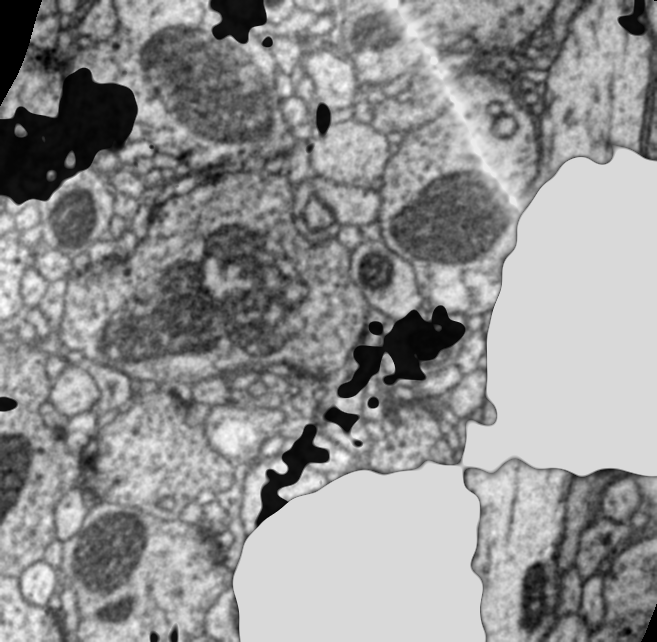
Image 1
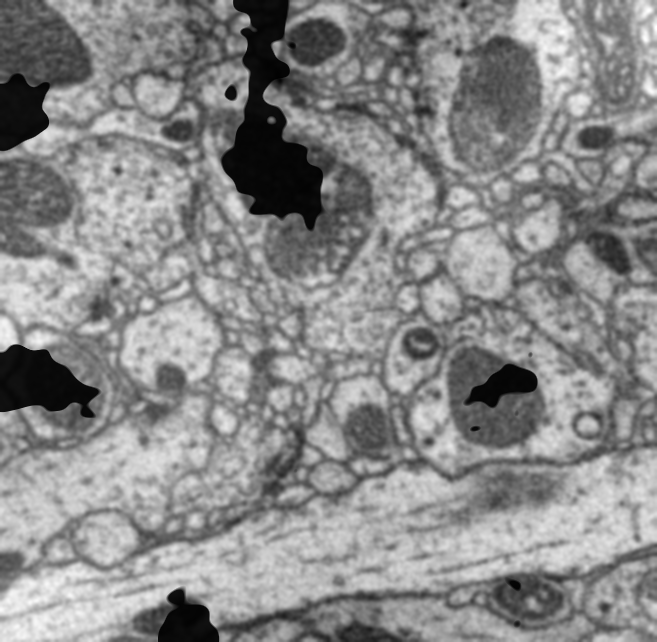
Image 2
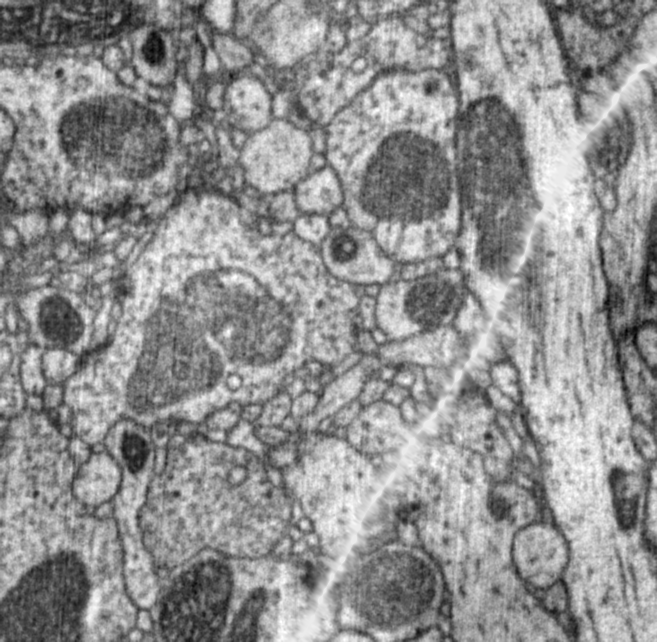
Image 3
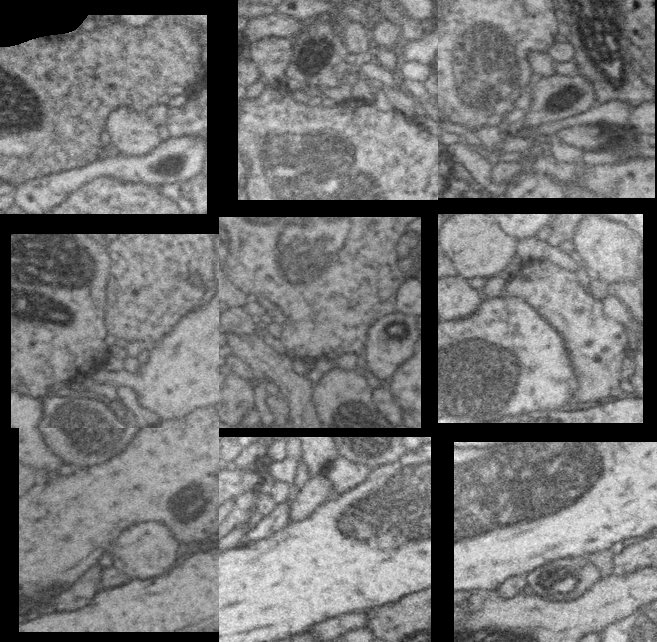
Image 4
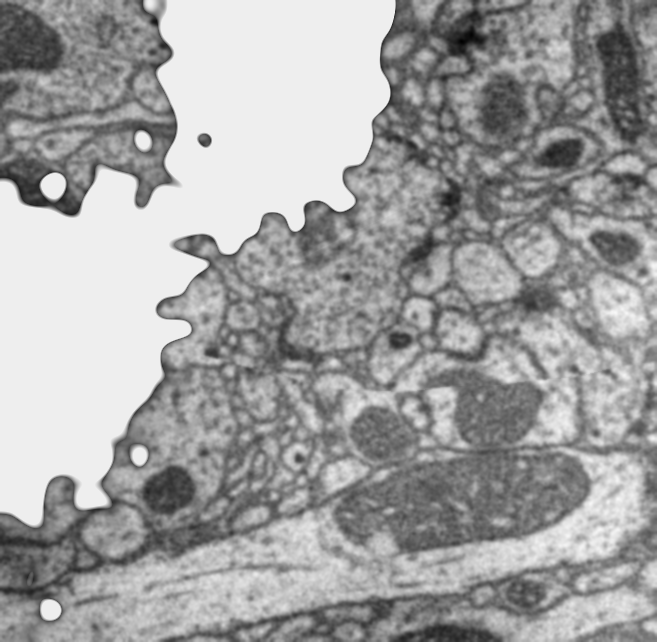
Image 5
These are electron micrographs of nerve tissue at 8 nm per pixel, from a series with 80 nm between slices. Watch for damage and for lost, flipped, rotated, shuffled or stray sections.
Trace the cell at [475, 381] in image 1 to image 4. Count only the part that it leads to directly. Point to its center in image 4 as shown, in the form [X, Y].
[317, 491]

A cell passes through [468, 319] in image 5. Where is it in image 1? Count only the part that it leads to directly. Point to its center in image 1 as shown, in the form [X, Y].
[352, 205]

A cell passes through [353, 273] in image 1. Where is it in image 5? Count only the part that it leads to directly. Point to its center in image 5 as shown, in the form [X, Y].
[397, 349]

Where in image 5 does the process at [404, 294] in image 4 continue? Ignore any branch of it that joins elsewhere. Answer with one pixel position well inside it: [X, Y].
[421, 311]

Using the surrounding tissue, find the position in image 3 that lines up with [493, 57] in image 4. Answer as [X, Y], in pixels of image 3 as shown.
[105, 124]

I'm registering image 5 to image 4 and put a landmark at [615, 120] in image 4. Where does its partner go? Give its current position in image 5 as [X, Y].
[623, 176]

